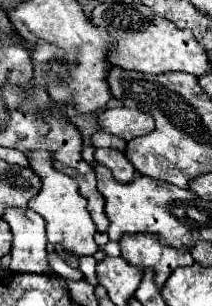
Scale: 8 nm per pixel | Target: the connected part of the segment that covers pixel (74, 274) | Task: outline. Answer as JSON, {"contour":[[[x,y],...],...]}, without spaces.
{"contour":[[[57,252],[48,253],[48,260],[51,268],[64,279],[81,280],[85,277],[79,269],[68,265]]]}

